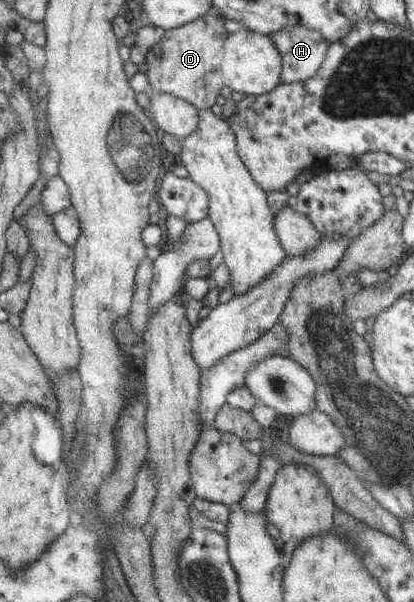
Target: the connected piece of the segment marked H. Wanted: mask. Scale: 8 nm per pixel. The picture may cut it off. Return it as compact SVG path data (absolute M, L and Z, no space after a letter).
M282 28L269 34L281 58L280 83L310 78L322 64L330 42L308 28Z

